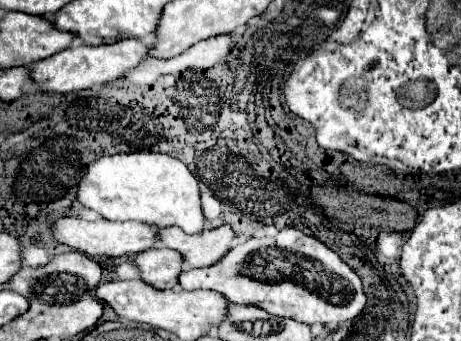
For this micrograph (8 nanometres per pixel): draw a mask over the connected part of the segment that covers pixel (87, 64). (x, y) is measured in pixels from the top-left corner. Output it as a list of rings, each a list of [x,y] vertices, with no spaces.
[[[122,39],[110,45],[96,45],[96,47],[74,43],[68,49],[34,63],[28,73],[42,93],[72,93],[72,91],[82,91],[100,83],[114,81],[124,71],[136,67],[146,57],[148,57],[148,49],[138,39]]]

